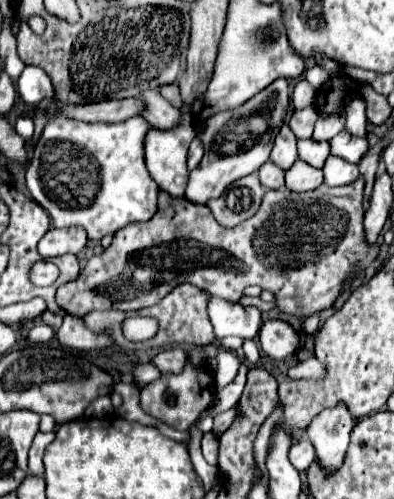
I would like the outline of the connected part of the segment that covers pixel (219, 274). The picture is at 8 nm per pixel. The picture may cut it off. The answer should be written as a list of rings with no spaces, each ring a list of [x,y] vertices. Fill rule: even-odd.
[[[356,179],[354,183],[350,185],[344,185],[344,187],[328,187],[328,185],[320,185],[318,189],[314,191],[306,191],[306,193],[294,193],[286,187],[282,189],[276,189],[276,191],[266,191],[264,195],[264,201],[258,209],[258,213],[254,217],[250,217],[248,221],[242,221],[240,225],[232,227],[232,229],[226,229],[222,225],[218,225],[218,221],[214,219],[212,211],[206,207],[206,205],[194,205],[190,201],[186,201],[184,197],[170,197],[166,191],[160,191],[158,193],[158,211],[152,219],[144,221],[144,223],[130,223],[126,227],[122,227],[116,235],[114,235],[114,241],[108,249],[104,249],[104,253],[92,257],[84,271],[80,273],[78,279],[66,283],[66,285],[60,285],[58,287],[58,293],[56,293],[56,303],[68,313],[68,315],[76,315],[76,317],[84,317],[86,313],[90,311],[106,311],[106,309],[120,309],[120,311],[138,311],[138,309],[144,309],[144,307],[150,307],[150,305],[156,305],[158,301],[162,301],[176,285],[180,285],[182,281],[186,283],[192,283],[192,285],[198,285],[200,289],[206,289],[206,293],[214,295],[214,297],[220,297],[220,299],[226,299],[230,303],[238,303],[240,301],[240,295],[244,291],[244,287],[248,285],[260,285],[262,289],[270,291],[276,295],[276,305],[280,311],[288,313],[288,315],[296,315],[296,317],[310,317],[314,313],[320,313],[320,311],[326,311],[326,309],[332,309],[336,299],[340,297],[342,293],[342,287],[346,283],[346,279],[352,277],[352,273],[356,271],[358,275],[364,273],[364,269],[368,269],[372,265],[372,261],[378,257],[378,245],[368,245],[366,237],[362,237],[362,179]]]

